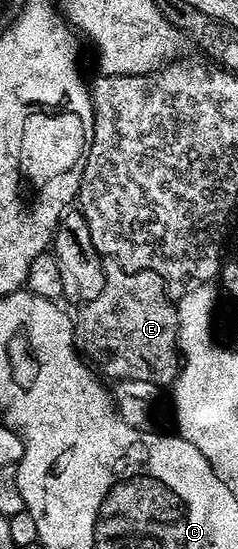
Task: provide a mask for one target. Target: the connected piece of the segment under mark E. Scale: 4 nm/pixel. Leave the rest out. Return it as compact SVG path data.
M104 260L103 270L105 271L105 287L101 287L101 295L97 295L97 299L86 302L80 308L83 310L79 314L76 312L73 317L75 322L75 344L81 350L82 356L90 359L93 362L94 368L100 374L108 373L109 376L115 377L114 380L116 382L144 381L145 383L153 383L160 387L166 387L166 385L167 387L174 386L175 378L179 376L181 368L181 354L179 352L179 310L171 294L168 293L167 287L161 279L161 275L157 275L156 273L131 273L127 269L121 268L116 261L108 260Z

